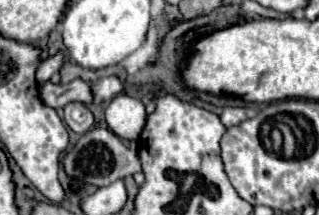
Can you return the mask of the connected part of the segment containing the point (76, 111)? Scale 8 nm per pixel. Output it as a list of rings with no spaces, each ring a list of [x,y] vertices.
[[[68,103],[64,107],[64,121],[78,135],[86,133],[94,125],[94,117],[84,103]]]

